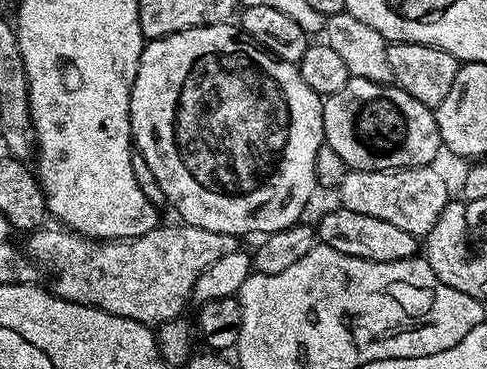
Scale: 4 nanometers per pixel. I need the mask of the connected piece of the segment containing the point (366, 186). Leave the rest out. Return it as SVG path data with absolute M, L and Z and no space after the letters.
M435 166L402 167L399 171L348 170L338 188L339 206L354 209L354 213L366 213L366 217L379 217L390 221L398 229L417 237L427 236L438 221L444 206L450 201L448 183L436 172Z

